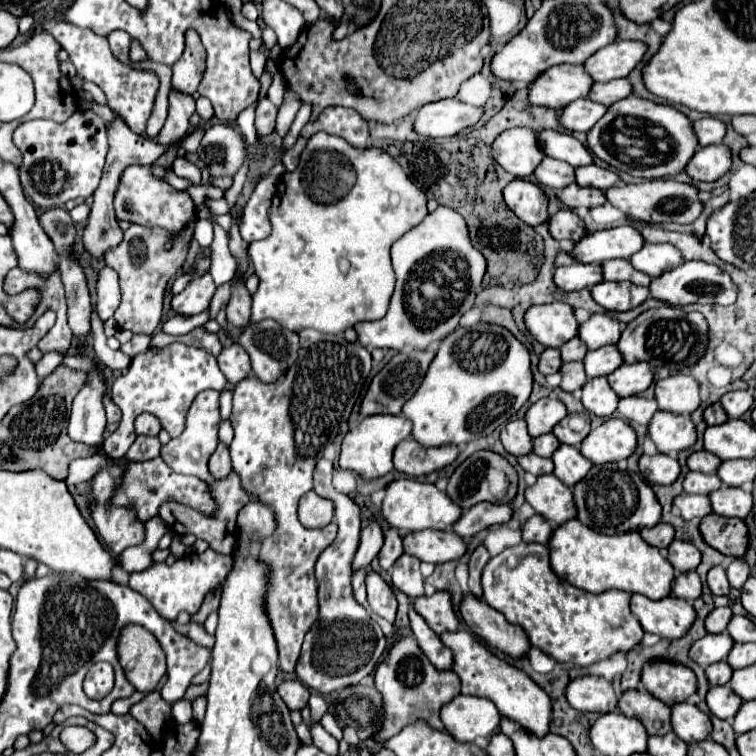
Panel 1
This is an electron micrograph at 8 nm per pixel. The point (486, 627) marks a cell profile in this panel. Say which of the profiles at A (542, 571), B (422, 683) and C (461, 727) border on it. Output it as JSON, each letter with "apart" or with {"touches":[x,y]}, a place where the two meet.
{"A":{"touches":[506,619]},"B":"apart","C":"apart"}

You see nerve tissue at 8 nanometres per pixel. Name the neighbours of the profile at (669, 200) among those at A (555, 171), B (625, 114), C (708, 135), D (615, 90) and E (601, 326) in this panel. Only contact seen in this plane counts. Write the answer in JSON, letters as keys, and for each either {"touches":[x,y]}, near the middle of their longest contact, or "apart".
{"A":"apart","B":{"touches":[656,178]},"C":"apart","D":"apart","E":"apart"}

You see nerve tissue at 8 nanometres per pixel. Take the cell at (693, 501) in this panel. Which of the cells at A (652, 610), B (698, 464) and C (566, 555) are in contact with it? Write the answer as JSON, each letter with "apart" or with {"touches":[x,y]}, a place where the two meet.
{"A":"apart","B":"apart","C":"apart"}

